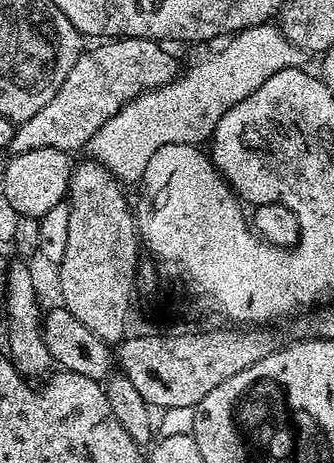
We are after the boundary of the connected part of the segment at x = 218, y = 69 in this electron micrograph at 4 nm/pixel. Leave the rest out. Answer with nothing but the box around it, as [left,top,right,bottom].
[87,24,303,184]

